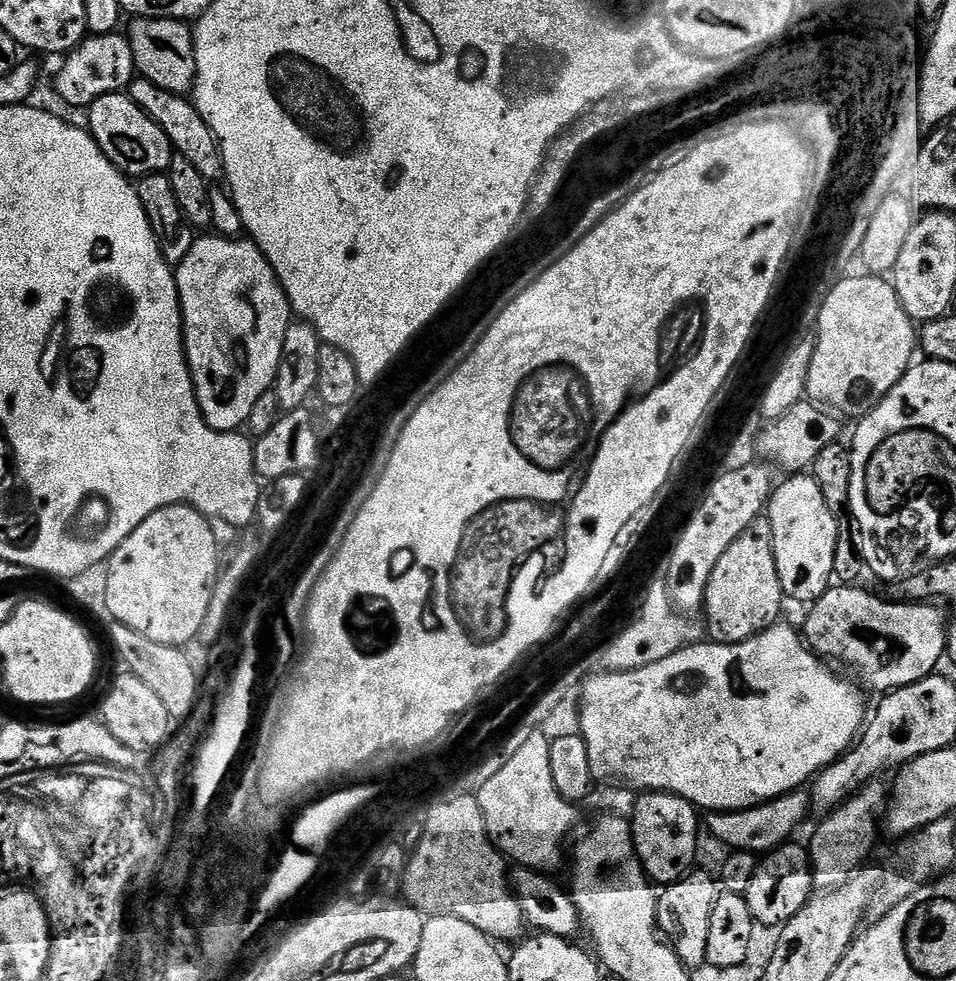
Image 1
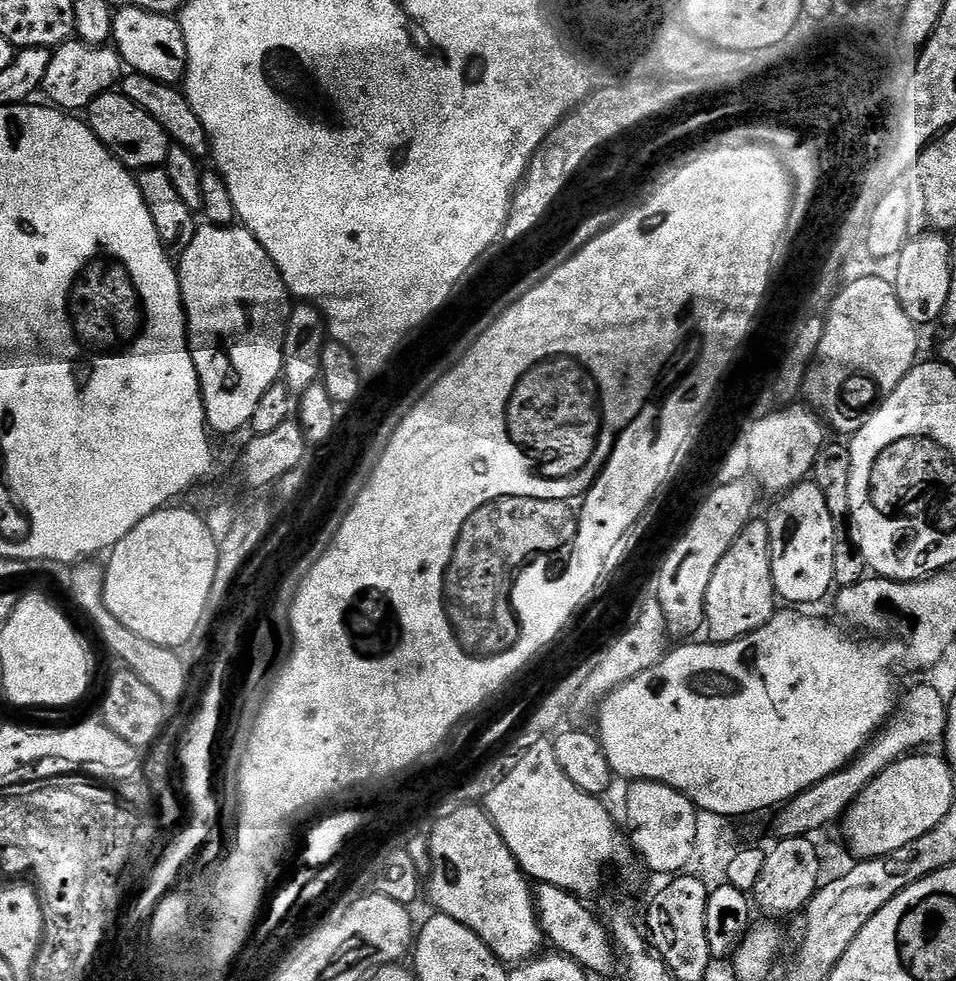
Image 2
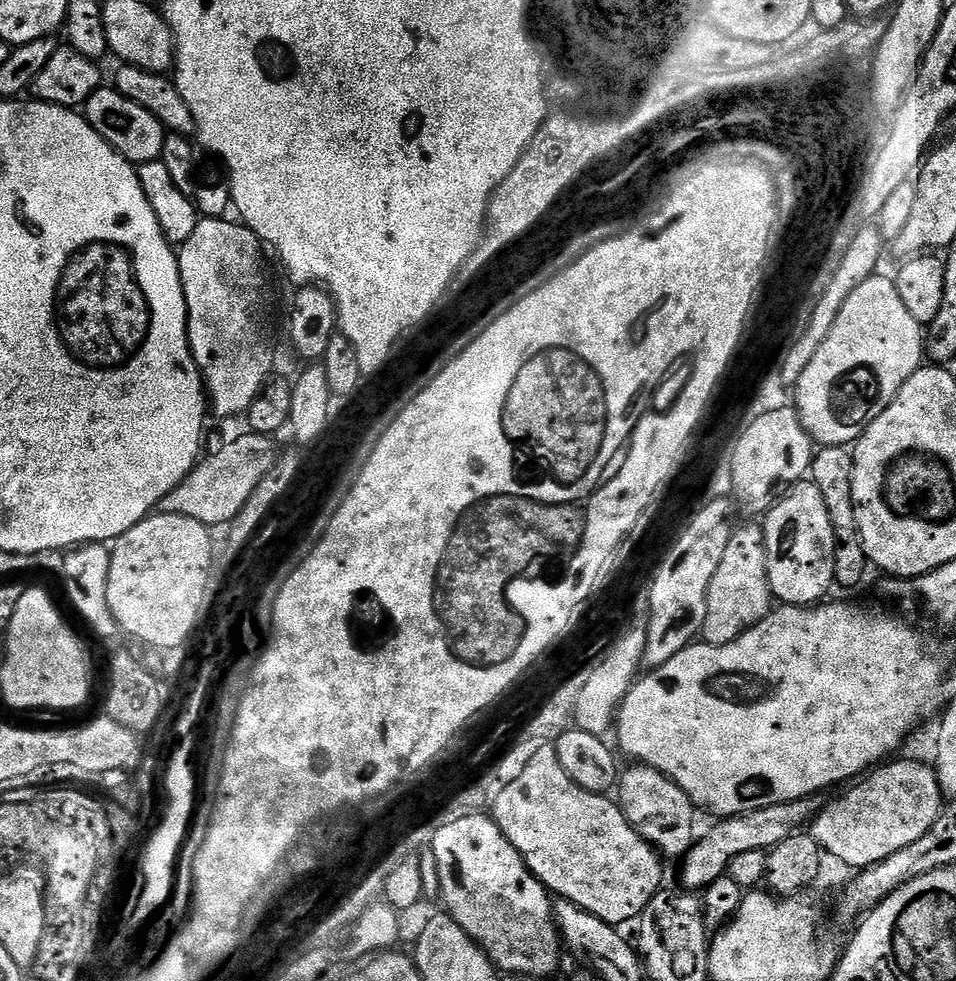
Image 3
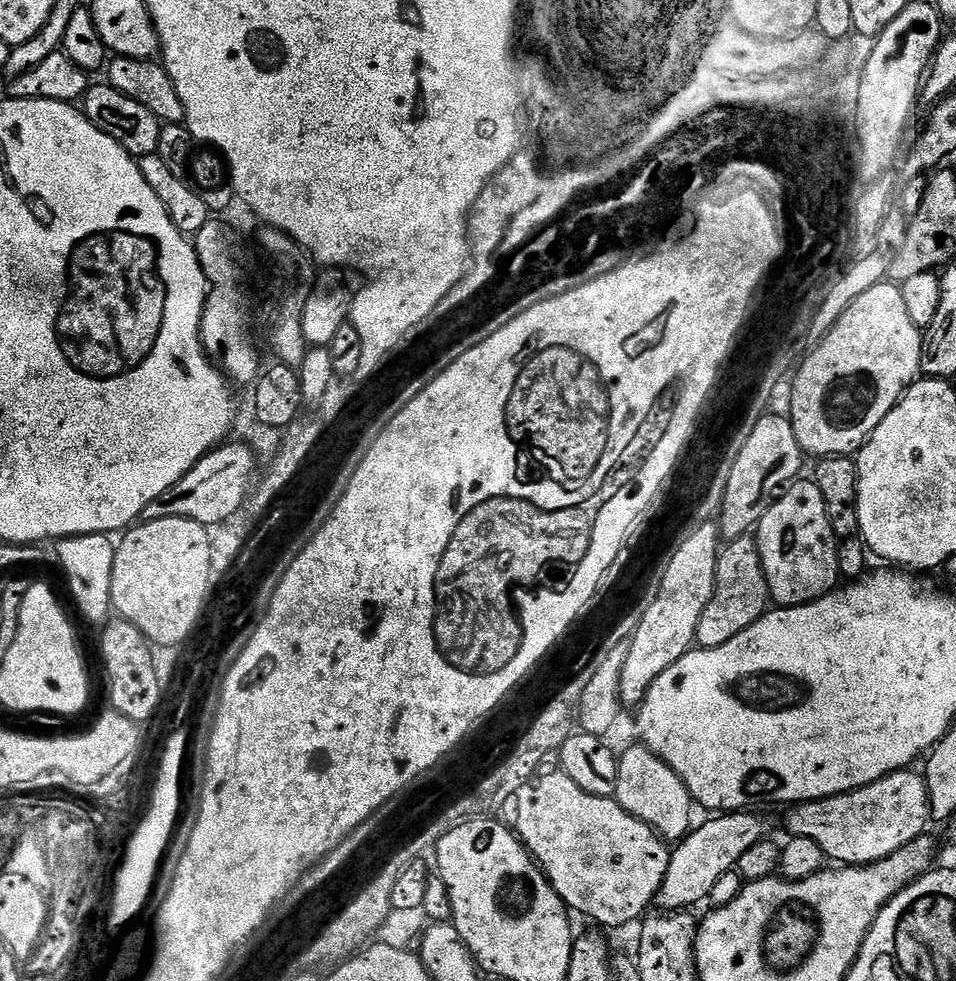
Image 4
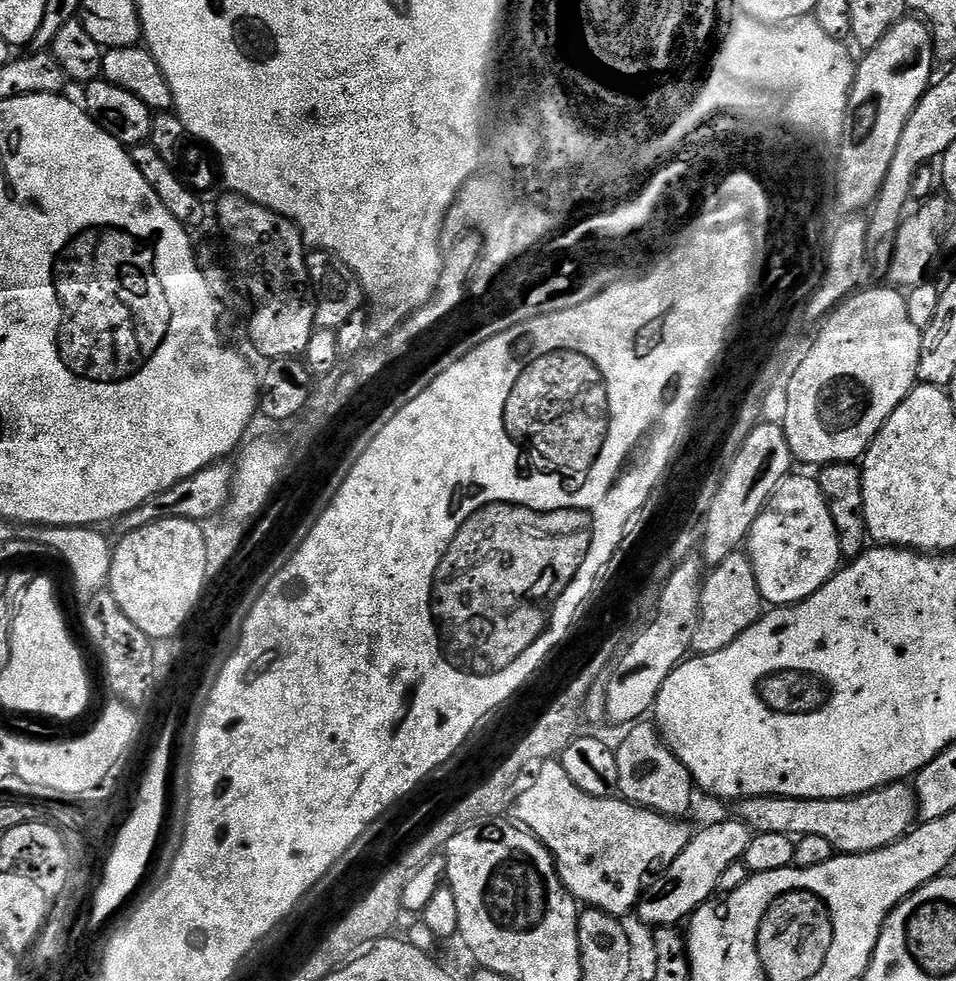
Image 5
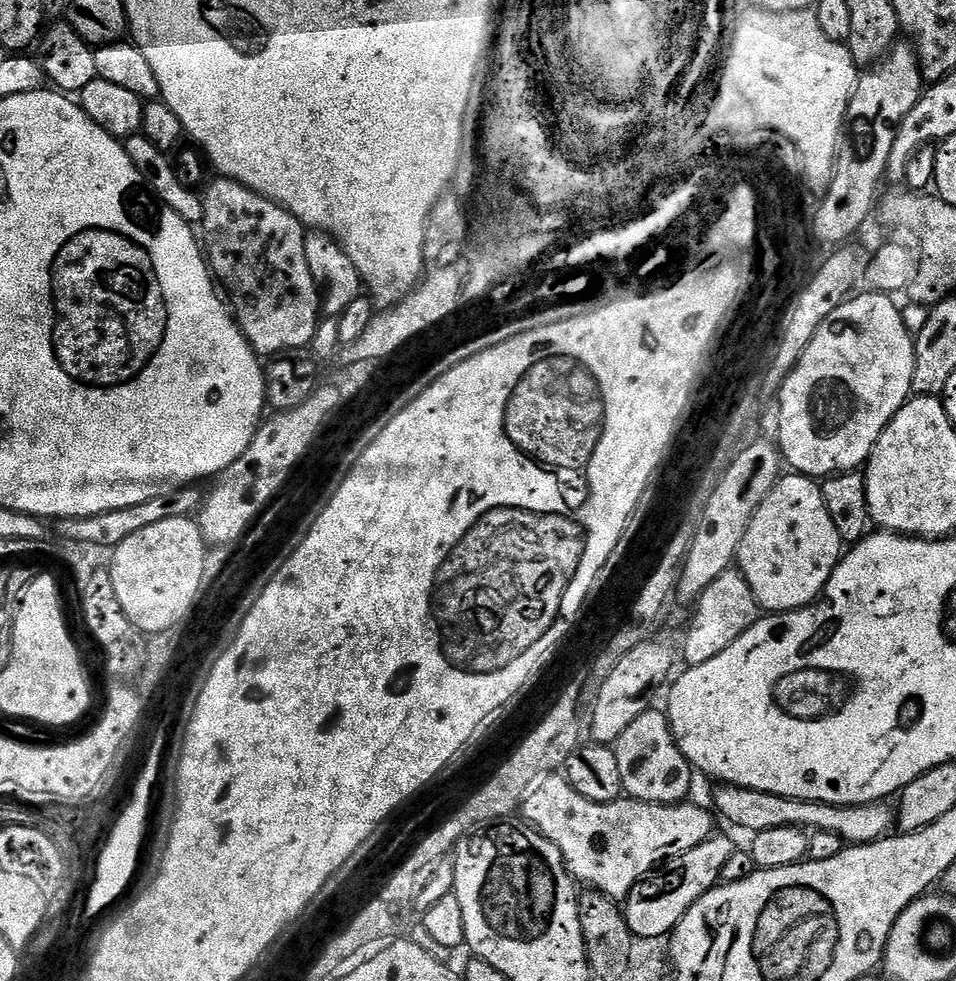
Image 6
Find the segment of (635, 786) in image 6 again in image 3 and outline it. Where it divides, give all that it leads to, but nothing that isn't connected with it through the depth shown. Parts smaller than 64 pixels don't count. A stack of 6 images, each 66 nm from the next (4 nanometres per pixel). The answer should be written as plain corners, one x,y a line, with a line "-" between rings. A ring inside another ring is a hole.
636,762
628,767
632,768
626,769
625,772
623,769
618,776
618,803
628,823
661,857
687,856
697,835
698,812
691,798
669,776
662,775
650,766

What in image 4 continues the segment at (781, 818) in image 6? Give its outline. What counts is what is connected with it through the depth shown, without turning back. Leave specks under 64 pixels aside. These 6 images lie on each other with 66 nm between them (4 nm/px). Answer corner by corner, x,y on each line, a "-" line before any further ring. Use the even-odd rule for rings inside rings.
916,770
892,772
858,790
791,805
784,820
788,827
787,835
818,842
825,857
840,866
878,863
925,835
927,828
924,827
930,824
924,777
919,771
912,771

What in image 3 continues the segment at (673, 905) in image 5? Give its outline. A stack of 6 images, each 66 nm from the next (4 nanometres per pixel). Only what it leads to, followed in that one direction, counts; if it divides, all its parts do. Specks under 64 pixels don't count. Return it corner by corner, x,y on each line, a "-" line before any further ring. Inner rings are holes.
823,795
804,796
794,802
771,804
759,808
757,812
746,812
743,816
729,816
716,822
716,825
692,845
688,855
683,857
684,884
688,890
703,890
713,884
719,876
725,875
734,858
738,854
746,854
750,850
771,850
777,848
786,838
797,835
803,826
811,825
826,803

